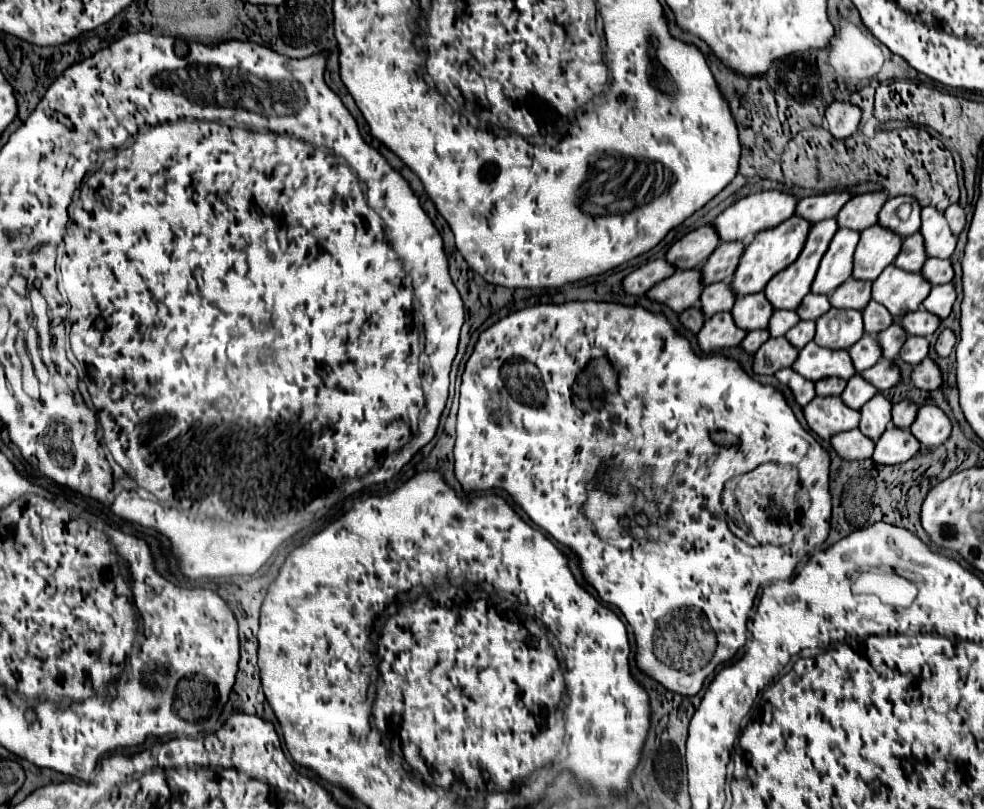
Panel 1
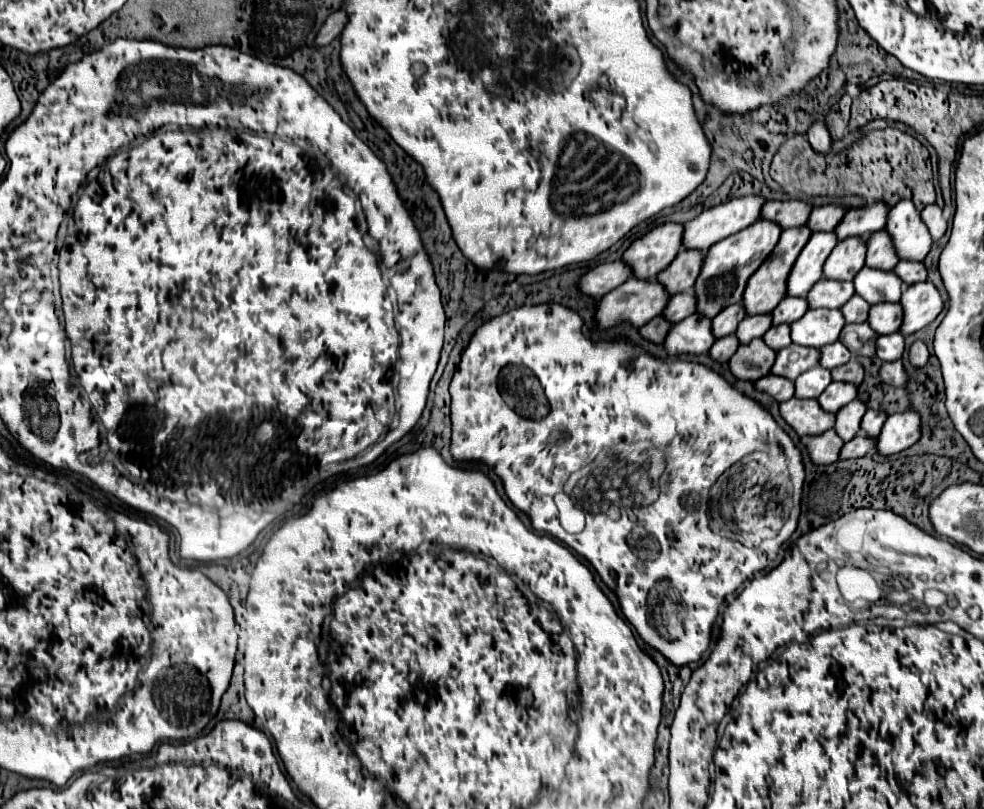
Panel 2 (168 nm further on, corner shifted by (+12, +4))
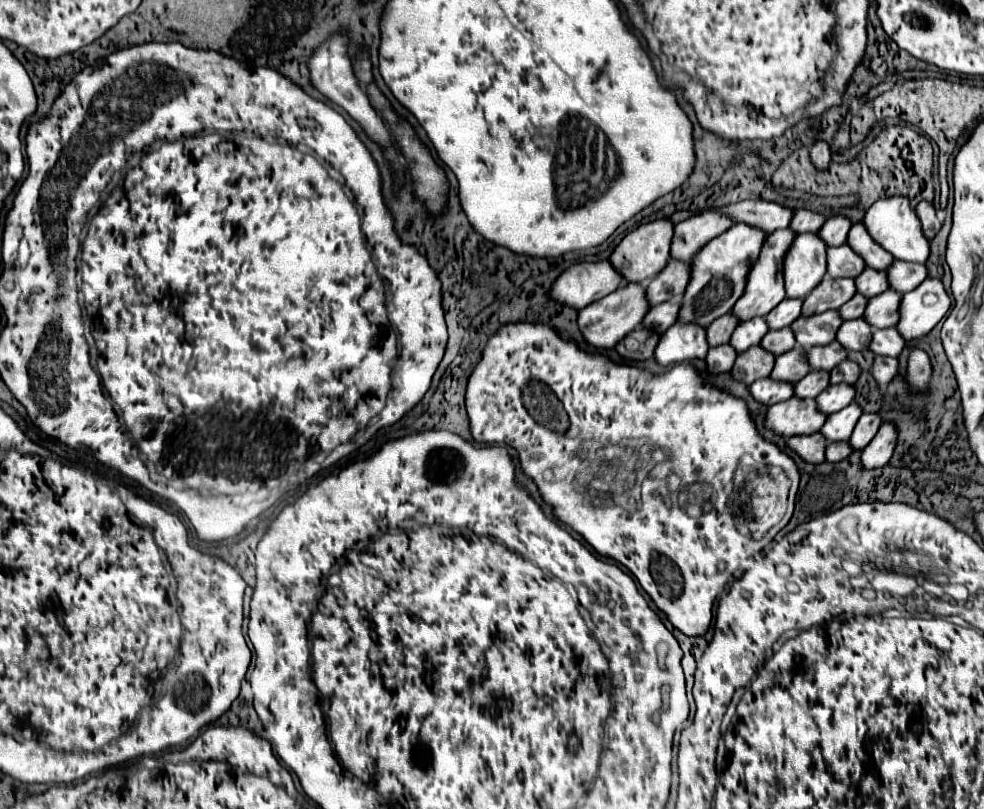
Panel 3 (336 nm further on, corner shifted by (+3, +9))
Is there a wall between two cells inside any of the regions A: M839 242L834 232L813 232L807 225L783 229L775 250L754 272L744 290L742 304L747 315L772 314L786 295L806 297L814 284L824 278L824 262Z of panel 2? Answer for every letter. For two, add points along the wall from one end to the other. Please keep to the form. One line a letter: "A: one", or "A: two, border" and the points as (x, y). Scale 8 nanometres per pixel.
A: two, border (813, 232), (790, 270), (786, 284), (787, 294)

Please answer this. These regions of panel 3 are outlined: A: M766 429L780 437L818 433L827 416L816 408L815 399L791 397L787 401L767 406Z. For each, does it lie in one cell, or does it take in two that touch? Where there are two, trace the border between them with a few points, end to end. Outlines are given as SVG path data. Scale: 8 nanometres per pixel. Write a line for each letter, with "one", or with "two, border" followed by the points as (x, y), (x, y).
A: one

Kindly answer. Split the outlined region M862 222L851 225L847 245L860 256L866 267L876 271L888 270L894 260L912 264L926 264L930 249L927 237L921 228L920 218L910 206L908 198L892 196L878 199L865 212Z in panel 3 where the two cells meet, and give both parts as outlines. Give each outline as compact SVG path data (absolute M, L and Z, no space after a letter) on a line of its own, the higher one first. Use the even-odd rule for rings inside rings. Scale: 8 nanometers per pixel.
M892 196L878 199L865 212L862 219L864 227L872 240L892 254L894 260L907 261L912 264L926 264L930 249L927 237L921 228L920 218L910 206L908 198Z
M861 222L851 225L846 240L849 248L857 256L860 256L868 268L876 269L876 271L885 271L888 270L889 264L894 261L891 253L888 253L886 249L880 248L880 245L877 245L872 240L872 237L868 235L867 229Z

